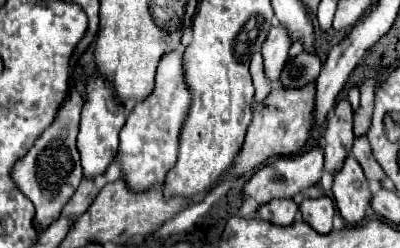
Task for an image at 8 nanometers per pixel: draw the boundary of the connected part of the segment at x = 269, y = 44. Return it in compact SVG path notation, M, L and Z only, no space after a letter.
M275 24L263 44L263 62L265 62L265 76L271 82L279 80L281 68L289 56L289 32L285 32L285 28L281 28L281 24Z

